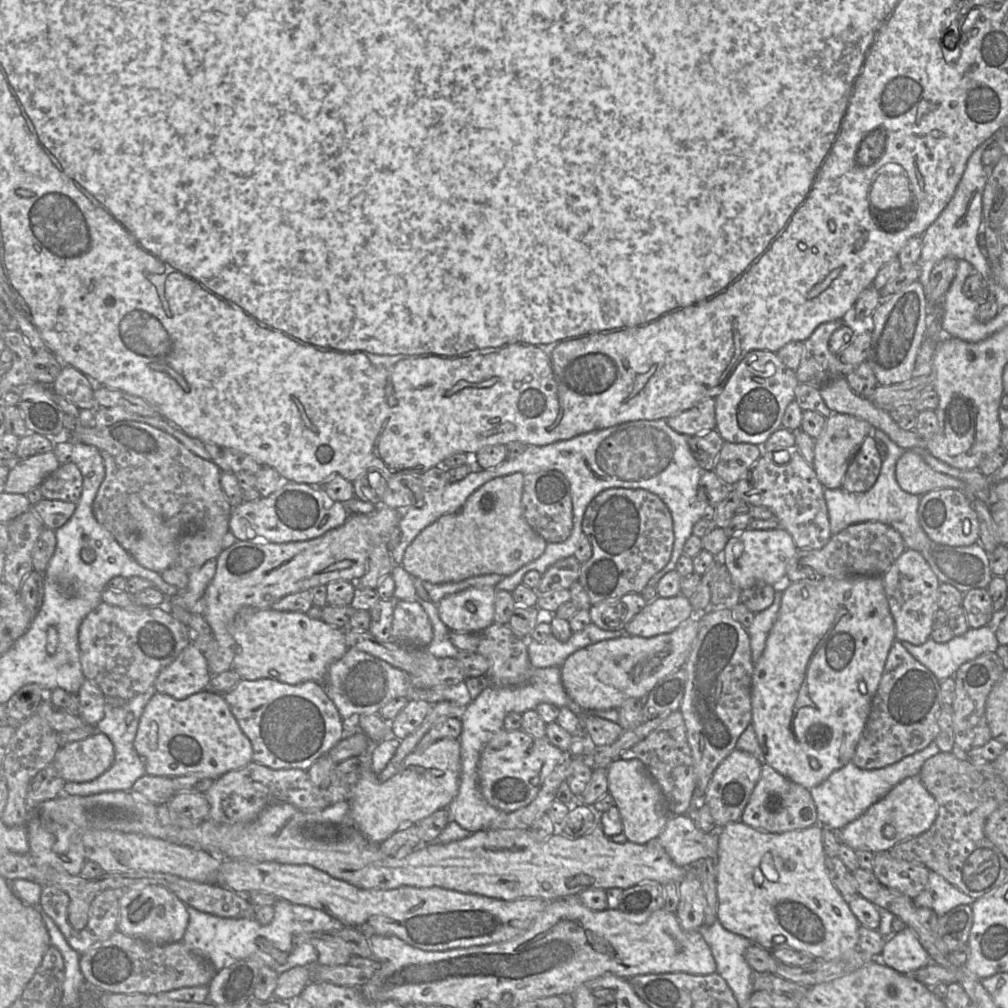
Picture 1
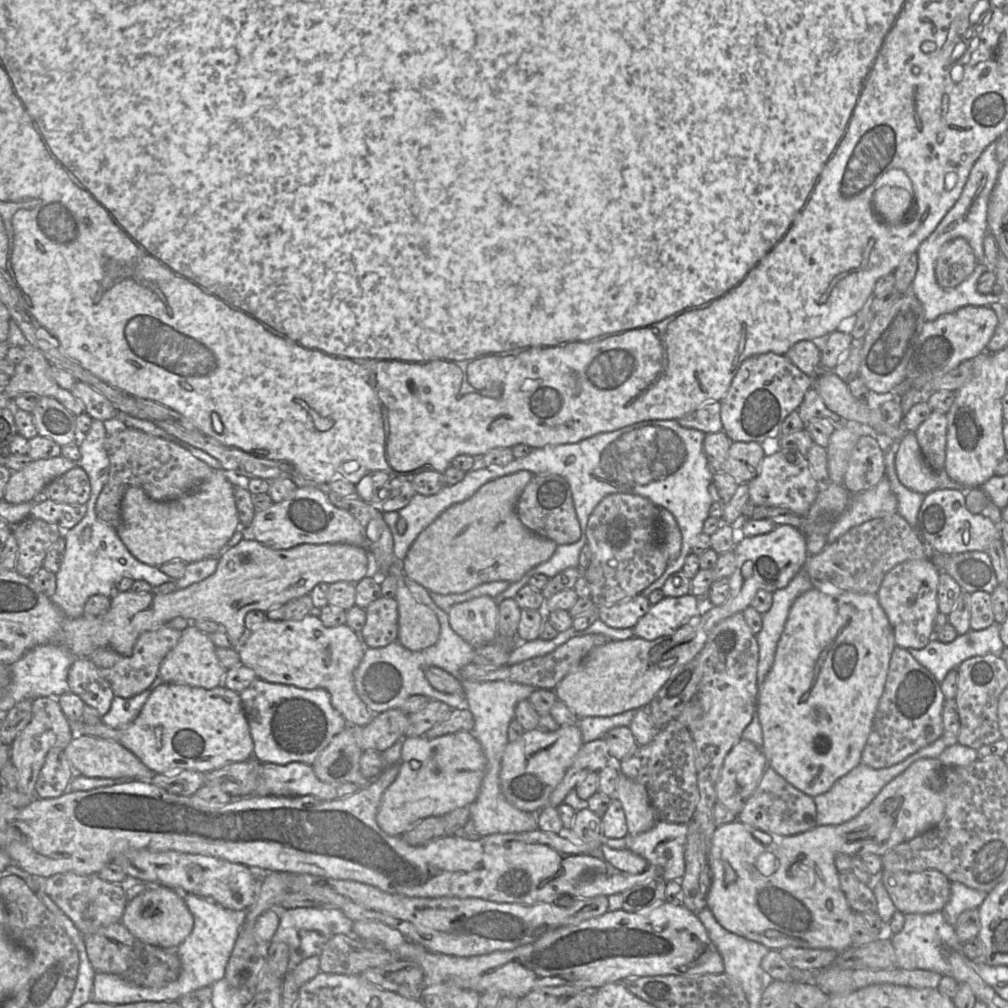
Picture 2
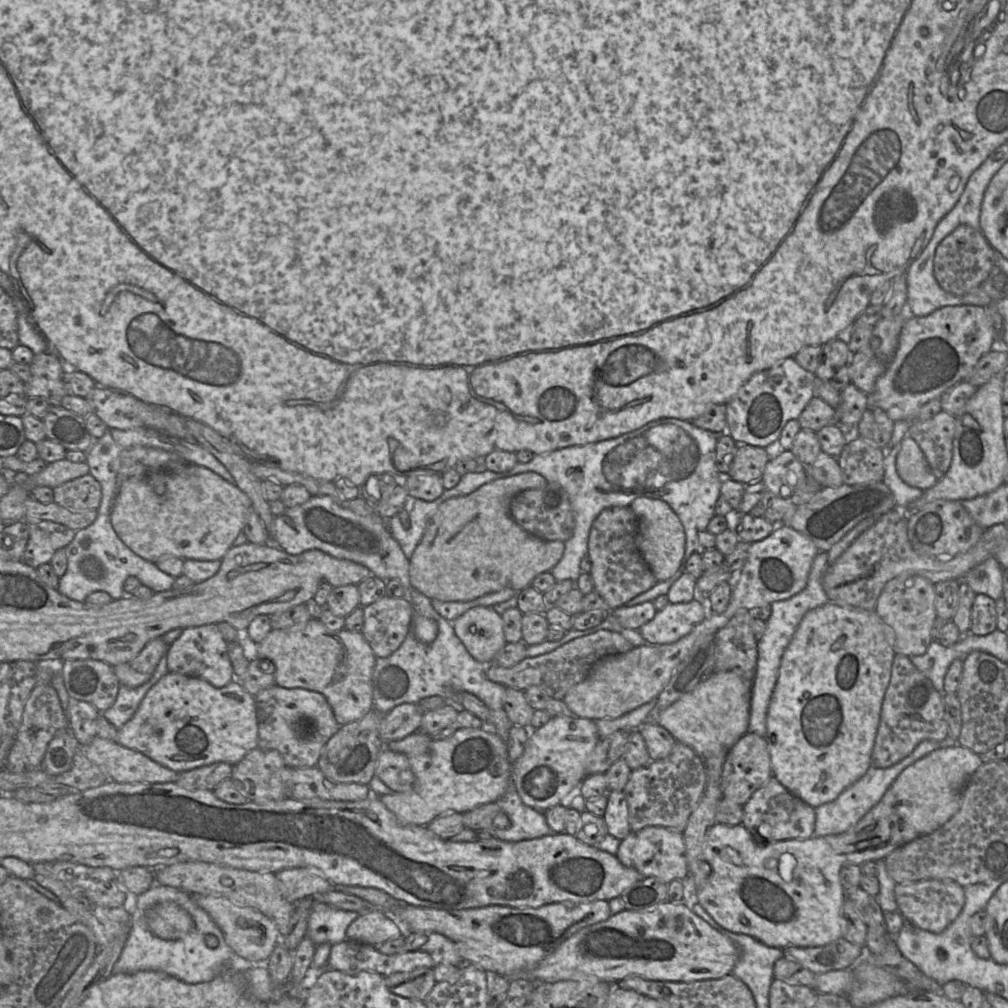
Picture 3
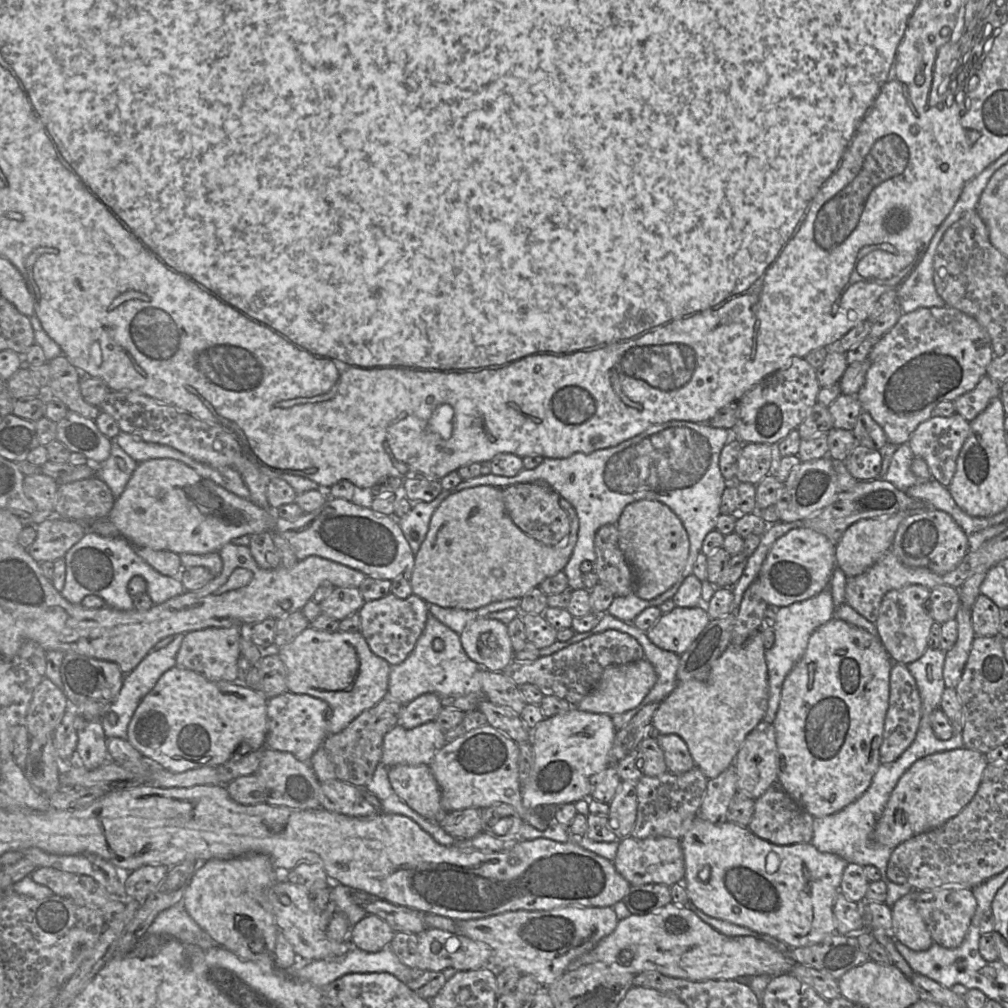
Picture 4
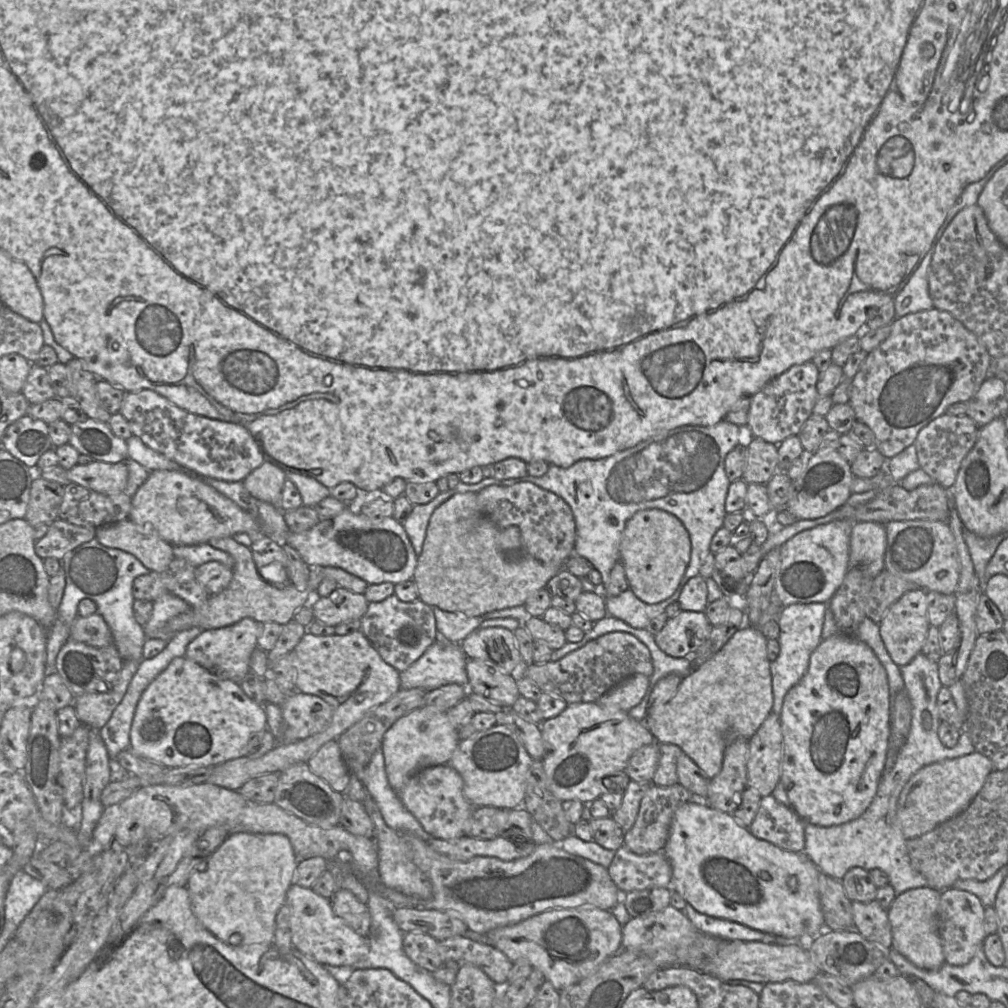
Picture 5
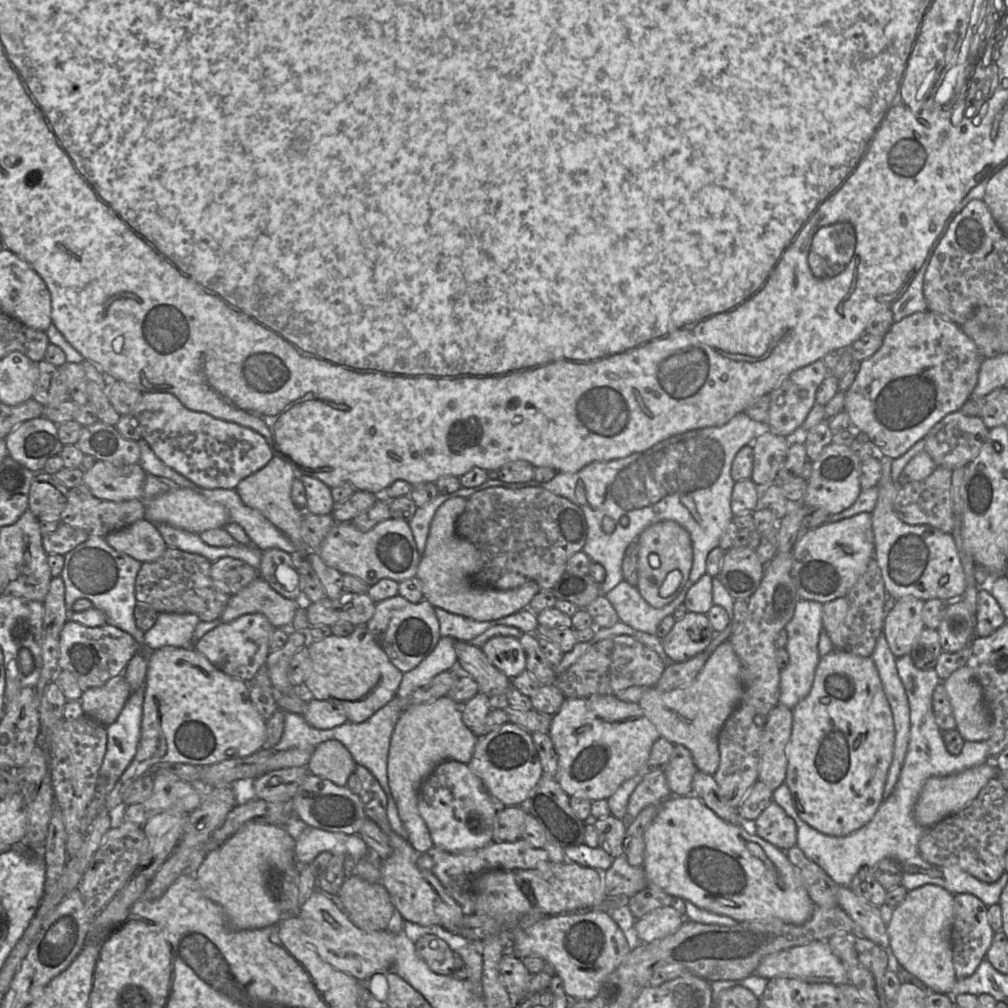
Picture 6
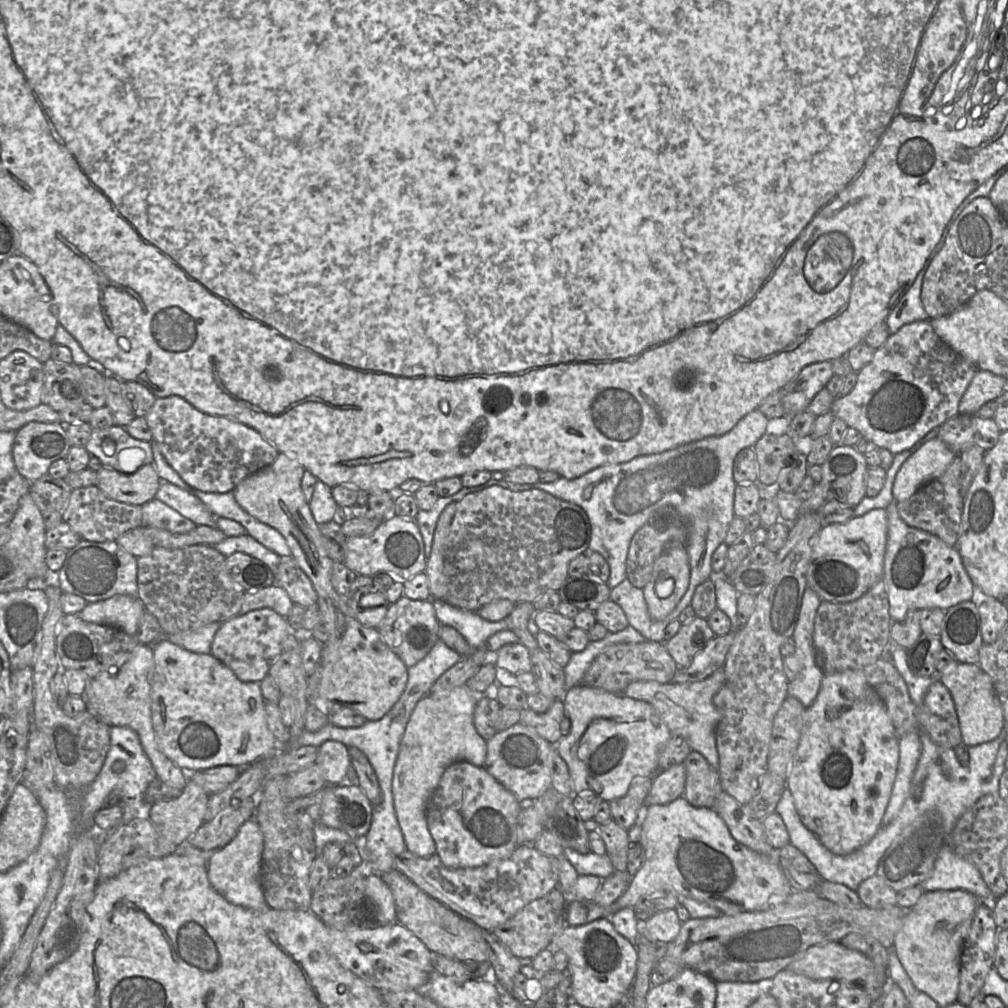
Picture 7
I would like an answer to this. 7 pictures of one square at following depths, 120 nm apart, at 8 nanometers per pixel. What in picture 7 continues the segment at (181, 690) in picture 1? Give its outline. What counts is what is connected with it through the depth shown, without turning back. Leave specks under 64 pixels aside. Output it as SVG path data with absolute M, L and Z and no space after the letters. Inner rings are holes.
M271 608L255 609L223 622L213 638L210 654L230 668L240 680L260 683L283 652L282 642L290 632L286 617Z

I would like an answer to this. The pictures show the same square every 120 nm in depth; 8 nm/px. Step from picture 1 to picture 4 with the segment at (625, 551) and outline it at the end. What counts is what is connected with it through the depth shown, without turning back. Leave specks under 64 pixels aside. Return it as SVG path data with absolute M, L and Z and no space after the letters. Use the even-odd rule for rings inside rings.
M607 524L597 530L594 549L596 560L592 571L598 576L599 583L616 597L635 593L635 576L619 547L616 524Z

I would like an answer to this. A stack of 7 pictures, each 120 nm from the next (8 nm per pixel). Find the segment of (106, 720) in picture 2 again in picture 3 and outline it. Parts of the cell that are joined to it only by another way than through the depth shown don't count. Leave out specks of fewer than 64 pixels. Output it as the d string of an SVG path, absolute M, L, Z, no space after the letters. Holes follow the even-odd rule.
M163 655L151 678L137 687L120 684L115 702L101 714L116 728L121 728L135 713L149 689L168 673L167 657Z

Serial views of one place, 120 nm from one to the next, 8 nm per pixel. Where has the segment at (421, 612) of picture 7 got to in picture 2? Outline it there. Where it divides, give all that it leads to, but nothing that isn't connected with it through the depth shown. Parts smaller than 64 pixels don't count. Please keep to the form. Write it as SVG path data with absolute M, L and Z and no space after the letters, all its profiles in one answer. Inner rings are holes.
M380 597L366 610L366 623L359 633L367 648L385 647L398 638L398 604L395 598Z

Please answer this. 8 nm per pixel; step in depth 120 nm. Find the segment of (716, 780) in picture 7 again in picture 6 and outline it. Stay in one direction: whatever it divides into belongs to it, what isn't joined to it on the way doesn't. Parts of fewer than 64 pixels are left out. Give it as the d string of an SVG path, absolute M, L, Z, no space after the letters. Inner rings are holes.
M674 745L672 756L664 770L671 795L692 794L692 780L697 770L690 751L682 745Z

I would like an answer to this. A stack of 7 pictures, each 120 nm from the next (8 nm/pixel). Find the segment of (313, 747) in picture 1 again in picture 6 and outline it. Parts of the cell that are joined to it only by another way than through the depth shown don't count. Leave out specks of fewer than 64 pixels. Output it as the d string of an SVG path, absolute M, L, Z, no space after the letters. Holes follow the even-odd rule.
M314 698L307 701L302 716L308 724L317 729L331 729L348 722L340 705Z

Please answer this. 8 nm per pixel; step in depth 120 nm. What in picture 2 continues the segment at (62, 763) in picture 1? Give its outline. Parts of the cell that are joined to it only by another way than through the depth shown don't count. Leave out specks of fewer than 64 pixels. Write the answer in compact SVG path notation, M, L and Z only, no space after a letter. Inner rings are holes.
M76 734L64 752L75 775L115 780L150 780L155 774L133 752L112 739Z

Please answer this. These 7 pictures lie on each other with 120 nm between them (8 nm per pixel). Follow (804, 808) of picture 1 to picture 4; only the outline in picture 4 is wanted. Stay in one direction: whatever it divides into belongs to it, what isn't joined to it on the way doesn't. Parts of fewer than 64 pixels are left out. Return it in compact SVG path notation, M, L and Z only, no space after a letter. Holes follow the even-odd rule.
M774 785L755 800L754 814L747 828L759 838L776 845L811 843L813 837L813 819L782 789Z

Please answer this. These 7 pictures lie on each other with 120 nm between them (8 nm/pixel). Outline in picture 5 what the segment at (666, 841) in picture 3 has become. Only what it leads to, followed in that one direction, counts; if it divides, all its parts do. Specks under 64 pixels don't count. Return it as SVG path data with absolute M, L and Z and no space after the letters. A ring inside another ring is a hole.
M622 845L607 868L622 894L653 887L670 888L672 868L662 851L638 855Z

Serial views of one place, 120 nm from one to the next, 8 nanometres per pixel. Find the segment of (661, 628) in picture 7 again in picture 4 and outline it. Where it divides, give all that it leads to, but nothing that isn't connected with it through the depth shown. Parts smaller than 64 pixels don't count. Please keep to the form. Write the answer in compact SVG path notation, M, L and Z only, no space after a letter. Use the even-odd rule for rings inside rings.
M678 579L670 589L652 600L643 600L635 593L624 597L615 597L614 601L609 606L607 613L623 622L632 623L643 610L649 607L659 607L665 601L672 599L683 581L684 580Z

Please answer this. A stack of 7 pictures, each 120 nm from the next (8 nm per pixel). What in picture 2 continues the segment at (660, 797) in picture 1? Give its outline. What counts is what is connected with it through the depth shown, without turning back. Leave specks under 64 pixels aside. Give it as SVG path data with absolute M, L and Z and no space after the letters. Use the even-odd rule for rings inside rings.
M620 770L615 792L612 796L617 798L622 806L626 817L628 833L631 836L650 830L657 822L657 816L653 809L645 787L626 777Z

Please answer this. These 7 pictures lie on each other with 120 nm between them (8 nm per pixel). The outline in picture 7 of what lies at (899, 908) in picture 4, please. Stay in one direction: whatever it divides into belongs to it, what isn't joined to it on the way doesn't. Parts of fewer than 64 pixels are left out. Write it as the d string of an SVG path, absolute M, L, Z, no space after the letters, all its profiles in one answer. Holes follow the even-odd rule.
M964 890L924 891L916 904L907 910L902 926L894 938L891 950L896 954L913 986L917 991L930 996L939 1007L947 1006L957 1000L963 945L980 903L976 896Z

